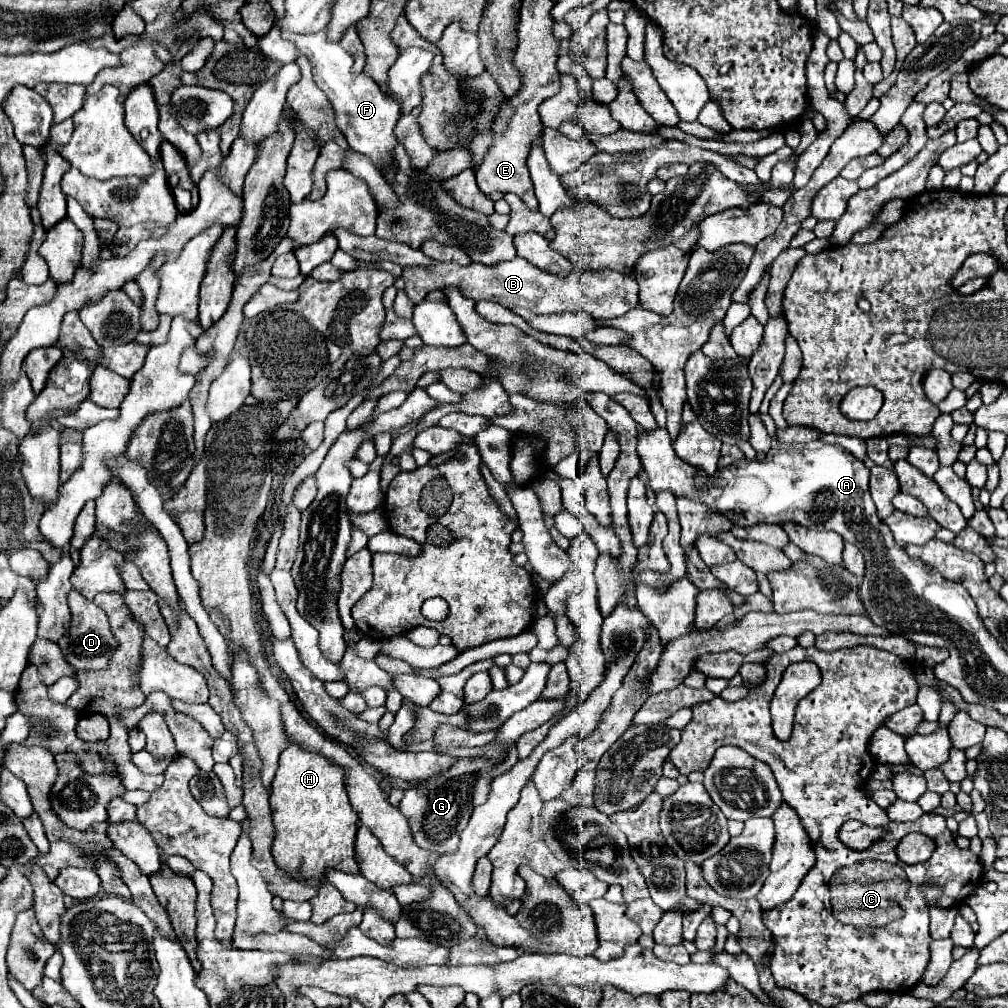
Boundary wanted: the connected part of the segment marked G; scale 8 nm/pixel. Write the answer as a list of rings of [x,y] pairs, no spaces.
[[[460,759],[448,771],[444,771],[442,775],[432,777],[424,783],[418,783],[416,787],[412,787],[404,793],[404,799],[400,801],[400,811],[408,819],[414,841],[416,841],[418,847],[434,851],[438,855],[448,855],[450,851],[458,851],[460,833],[464,831],[464,827],[466,827],[466,823],[468,823],[468,819],[474,811],[474,805],[482,805],[486,801],[486,795],[490,793],[490,783],[492,783],[490,769],[492,767],[494,767],[494,763],[488,761],[488,759]]]

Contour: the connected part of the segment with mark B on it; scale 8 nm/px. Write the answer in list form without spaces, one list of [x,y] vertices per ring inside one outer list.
[[[514,257],[512,261],[496,263],[494,267],[486,267],[482,263],[470,263],[462,267],[454,261],[450,263],[434,263],[432,267],[405,267],[402,277],[404,290],[408,297],[418,305],[430,291],[440,287],[458,287],[464,297],[480,301],[496,301],[504,307],[528,307],[534,313],[564,313],[564,311],[586,311],[594,319],[616,319],[626,311],[638,307],[638,283],[632,277],[624,277],[618,271],[572,271],[566,277],[552,275],[548,271],[540,271],[532,263],[522,257]]]

